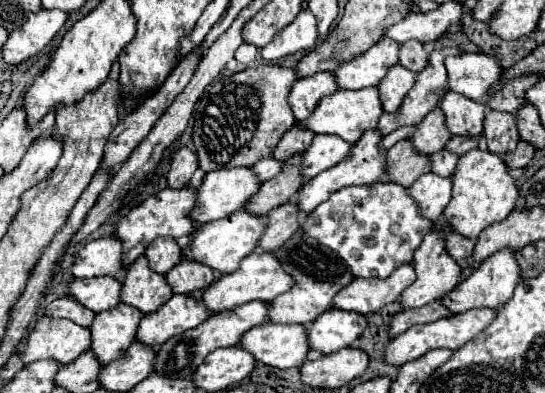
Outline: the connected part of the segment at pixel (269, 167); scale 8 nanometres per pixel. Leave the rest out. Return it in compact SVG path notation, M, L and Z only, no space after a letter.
M270 156L270 158L260 158L260 162L250 166L250 170L258 176L260 182L266 182L266 180L274 178L274 174L278 174L278 166L280 166L280 162Z

